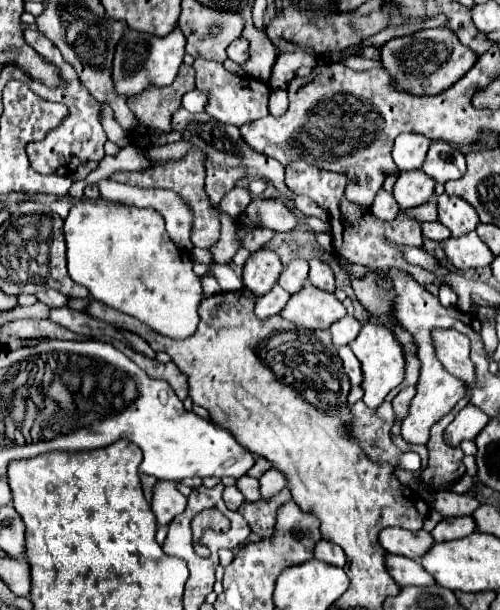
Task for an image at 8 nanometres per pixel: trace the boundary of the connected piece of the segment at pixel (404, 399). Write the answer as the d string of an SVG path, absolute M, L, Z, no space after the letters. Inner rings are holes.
M410 386L410 388L406 388L406 390L400 390L400 394L392 400L394 414L396 414L396 424L392 426L392 432L394 432L394 434L398 434L398 432L400 432L400 422L406 418L406 414L408 414L408 410L410 410L410 402L412 402L414 394L416 394L416 390L414 390L414 386Z

